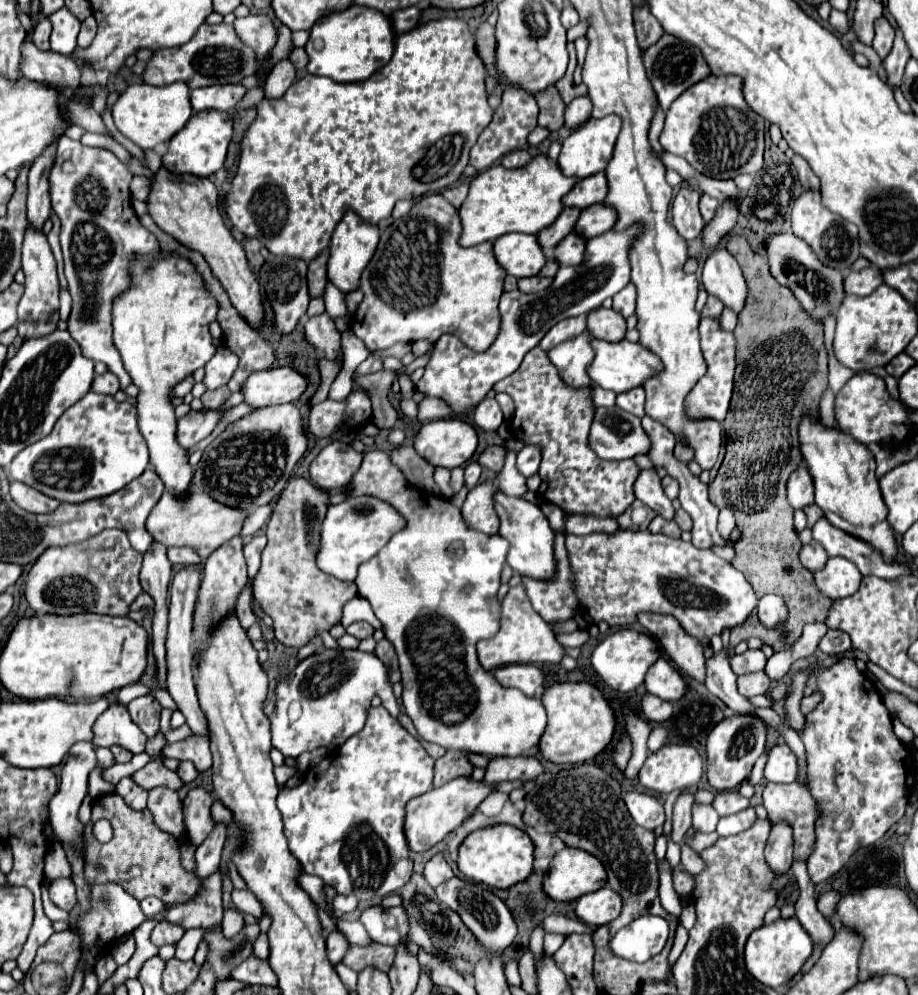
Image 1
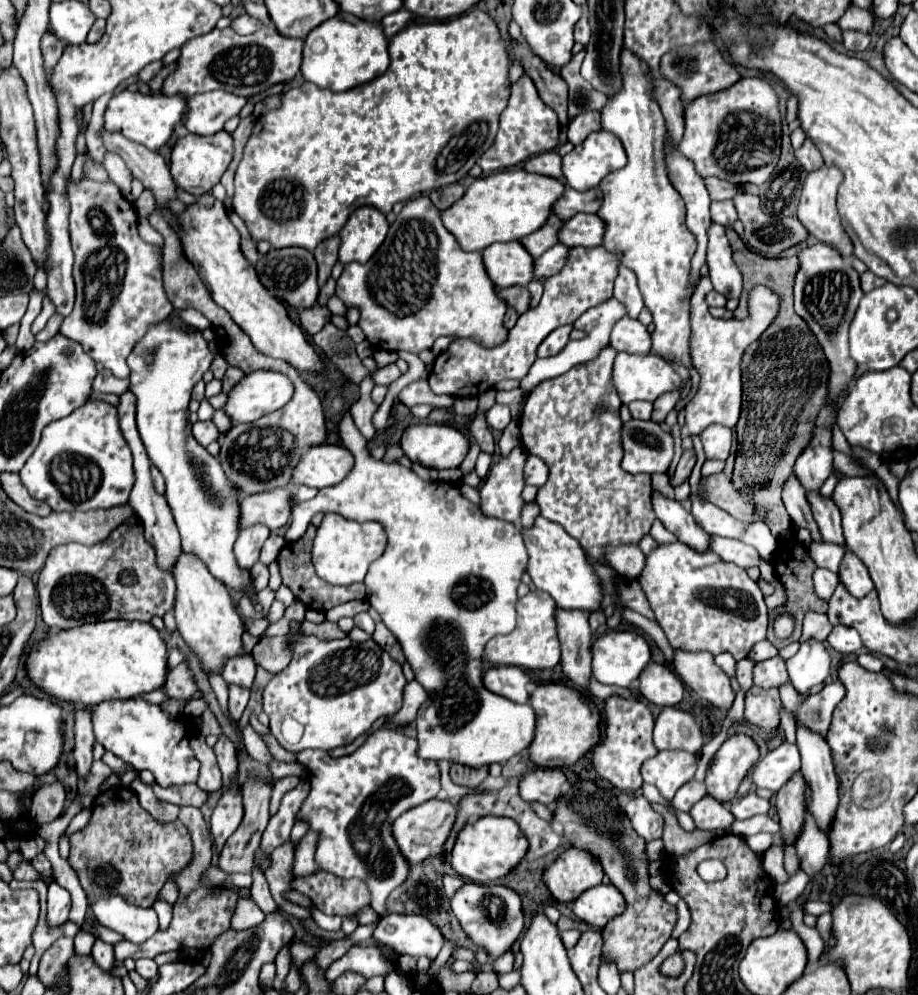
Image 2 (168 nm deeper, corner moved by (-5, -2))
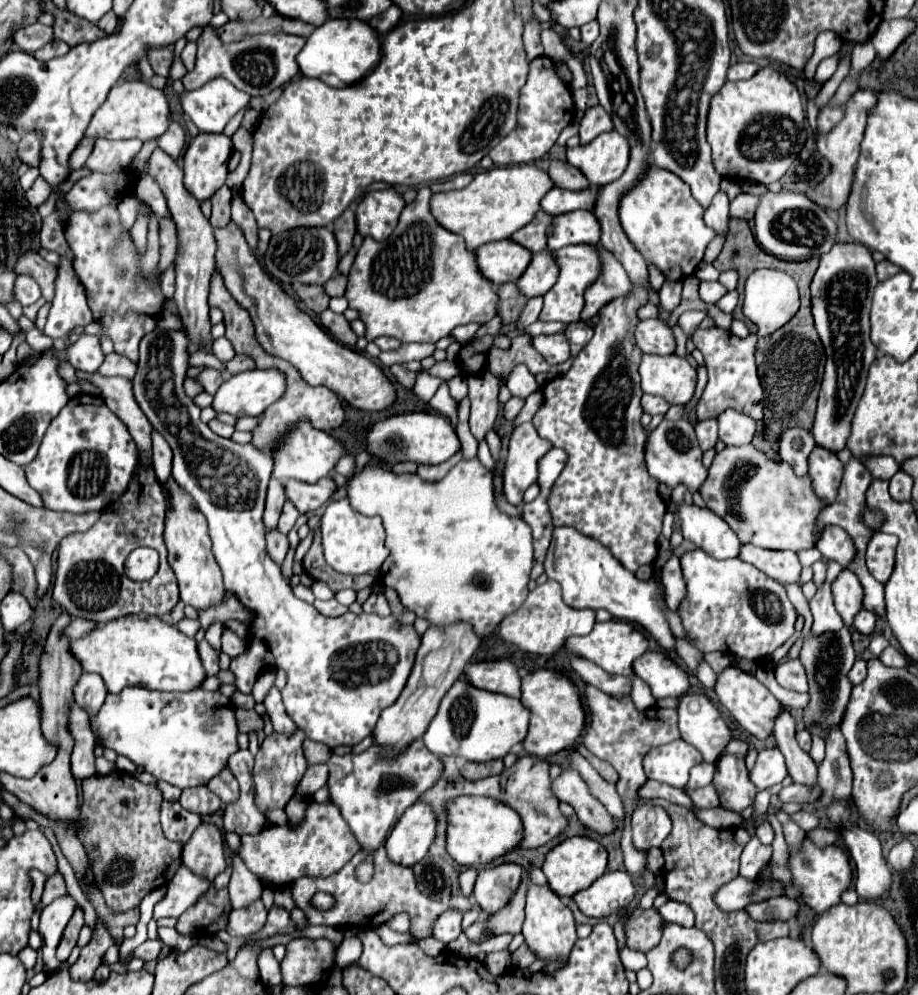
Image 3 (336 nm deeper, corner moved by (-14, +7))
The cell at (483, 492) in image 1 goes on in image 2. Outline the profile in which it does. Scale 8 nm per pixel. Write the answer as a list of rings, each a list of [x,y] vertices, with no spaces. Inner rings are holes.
[[[515,446],[505,458],[491,466],[487,480],[481,484],[481,510],[487,516],[501,518],[507,522],[517,522],[521,516],[521,508],[525,506],[521,498],[521,490],[525,486],[523,480],[523,464],[529,452],[523,446]]]

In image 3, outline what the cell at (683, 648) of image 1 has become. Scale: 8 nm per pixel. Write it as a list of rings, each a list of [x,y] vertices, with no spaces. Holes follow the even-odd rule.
[[[726,667],[716,675],[716,685],[714,691],[720,699],[720,703],[732,713],[732,717],[754,737],[766,739],[770,735],[772,723],[774,723],[774,713],[778,713],[778,701],[776,697],[762,685],[758,683],[752,675],[740,671],[738,667]]]

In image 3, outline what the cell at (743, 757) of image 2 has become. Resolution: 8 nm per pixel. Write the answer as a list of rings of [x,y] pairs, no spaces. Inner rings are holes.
[[[732,739],[716,763],[718,769],[714,775],[714,787],[720,793],[724,809],[742,811],[744,807],[754,803],[754,795],[758,793],[744,765],[746,753],[748,743],[742,739]]]

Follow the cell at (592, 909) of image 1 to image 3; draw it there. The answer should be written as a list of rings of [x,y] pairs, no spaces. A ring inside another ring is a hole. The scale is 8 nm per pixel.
[[[606,871],[588,889],[578,891],[574,901],[588,917],[608,917],[626,909],[634,895],[636,889],[626,871]]]

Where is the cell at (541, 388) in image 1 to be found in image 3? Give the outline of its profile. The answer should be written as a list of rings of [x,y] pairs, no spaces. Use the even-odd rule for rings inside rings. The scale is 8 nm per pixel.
[[[634,287],[634,297],[628,297],[628,299],[618,299],[618,301],[612,301],[610,305],[606,305],[606,309],[602,309],[600,313],[600,323],[594,327],[594,337],[590,339],[590,343],[578,353],[578,357],[574,359],[570,371],[566,375],[560,375],[552,381],[548,381],[544,387],[542,387],[542,395],[544,395],[544,401],[542,401],[542,407],[538,409],[538,413],[534,415],[532,423],[538,431],[540,437],[548,439],[552,443],[552,447],[560,447],[564,451],[568,451],[568,461],[566,461],[566,467],[562,469],[560,477],[556,479],[554,487],[552,487],[552,493],[550,493],[550,499],[548,499],[548,505],[550,505],[550,513],[552,513],[552,519],[554,519],[554,525],[570,525],[574,527],[576,531],[588,535],[588,537],[594,537],[596,541],[600,541],[604,547],[610,549],[610,553],[624,565],[624,569],[628,571],[638,571],[642,565],[652,565],[652,561],[656,559],[658,555],[658,545],[656,545],[656,539],[662,531],[662,517],[666,513],[666,503],[664,499],[660,497],[658,493],[658,481],[654,477],[648,475],[646,471],[646,463],[644,463],[644,441],[646,441],[646,433],[644,429],[640,427],[640,397],[642,397],[642,389],[640,389],[640,377],[638,377],[638,361],[642,357],[642,351],[634,345],[634,325],[638,323],[638,317],[636,317],[636,309],[640,305],[644,305],[648,301],[648,291],[650,287],[646,289],[638,289]]]

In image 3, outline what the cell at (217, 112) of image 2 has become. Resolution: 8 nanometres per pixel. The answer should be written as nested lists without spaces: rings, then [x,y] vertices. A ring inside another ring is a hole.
[[[212,79],[196,91],[182,95],[182,109],[200,131],[222,133],[234,113],[246,107],[250,95],[226,79]]]

